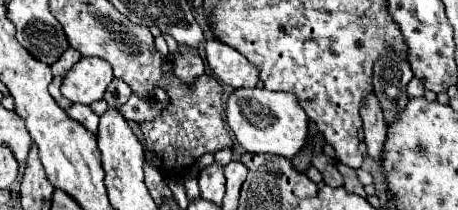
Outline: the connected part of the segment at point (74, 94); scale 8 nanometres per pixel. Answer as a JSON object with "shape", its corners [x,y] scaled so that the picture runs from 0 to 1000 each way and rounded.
{"shape":[[[179,271],[144,357],[135,395],[135,452],[157,490],[197,500],[218,481],[231,414],[249,376],[240,310],[214,271]]]}

